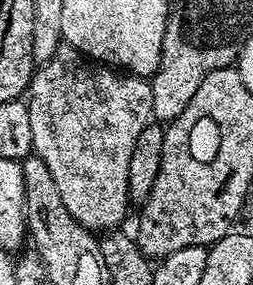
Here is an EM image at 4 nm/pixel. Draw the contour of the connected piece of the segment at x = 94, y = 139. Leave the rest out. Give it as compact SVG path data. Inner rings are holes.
M64 44L50 62L35 69L28 94L33 153L42 158L48 172L52 172L64 208L68 208L78 223L92 232L110 232L121 227L118 225L125 220L126 209L132 206L128 192L128 163L132 160L132 148L136 148L136 136L140 136L154 113L150 82L137 74L119 72L99 64Z

